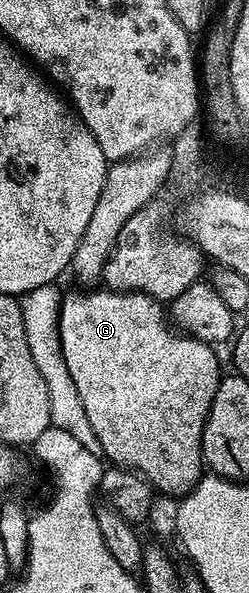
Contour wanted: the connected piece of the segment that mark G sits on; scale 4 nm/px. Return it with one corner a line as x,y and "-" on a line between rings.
104,287
94,288
92,291
77,291
81,293
66,292
61,299
61,314
59,315
59,339
61,340
61,360
64,372
69,373
73,380
73,389
81,400
81,409
89,420
89,429
93,432
95,440
101,444
100,452
106,462
114,466
131,469
141,474
158,494
170,493
173,499
180,499
190,493
203,476
203,458
201,455
201,436
213,396
223,376
223,365
217,359
217,350
214,346
203,343
199,339
182,335
171,324
170,318
163,310
162,302
156,301
145,293
114,293

